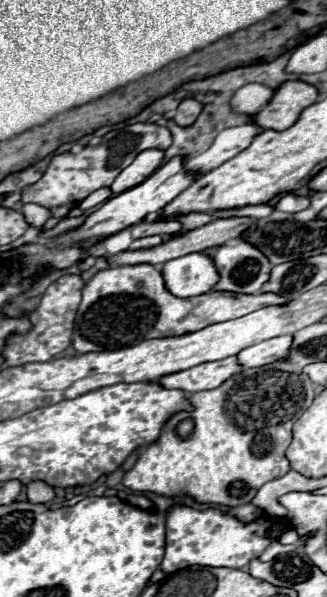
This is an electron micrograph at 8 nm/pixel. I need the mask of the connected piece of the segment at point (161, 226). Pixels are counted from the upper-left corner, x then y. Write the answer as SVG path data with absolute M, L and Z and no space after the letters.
M142 221L134 225L132 237L148 237L148 235L176 235L180 233L180 223L178 221Z

